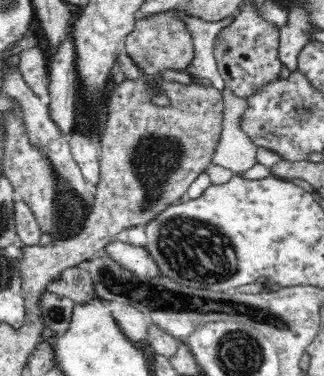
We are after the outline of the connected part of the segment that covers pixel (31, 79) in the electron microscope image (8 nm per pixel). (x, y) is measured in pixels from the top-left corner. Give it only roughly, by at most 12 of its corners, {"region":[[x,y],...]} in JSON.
{"region":[[35,47],[19,54],[18,70],[38,97],[48,95],[48,60]]}

